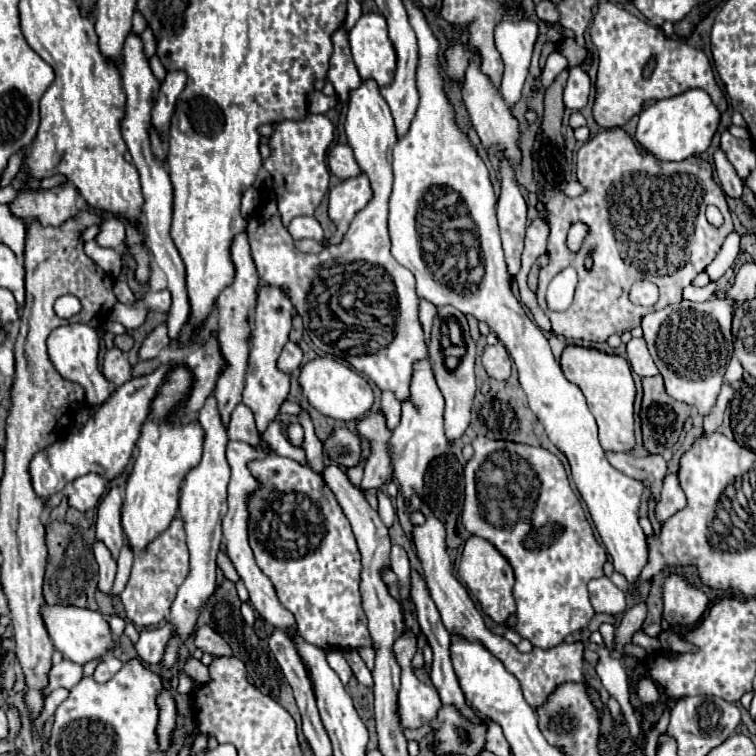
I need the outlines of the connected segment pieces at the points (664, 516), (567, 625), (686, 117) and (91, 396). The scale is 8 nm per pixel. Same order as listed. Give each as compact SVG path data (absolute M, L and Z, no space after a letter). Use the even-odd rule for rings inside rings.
M671 473L663 479L663 489L661 489L661 495L659 495L657 505L655 505L655 519L659 523L663 523L683 507L685 507L685 495L679 487L677 475Z
M475 437L473 441L473 457L467 461L465 465L465 503L463 503L463 511L461 511L461 521L465 525L465 529L471 533L471 535L479 535L487 541L491 541L511 563L513 571L515 571L515 587L513 587L513 597L515 597L515 603L517 603L517 633L523 637L523 639L529 639L533 643L533 647L541 647L541 649L549 649L549 647L555 647L559 645L569 633L575 633L583 627L587 627L589 619L595 615L591 603L589 603L589 593L587 593L587 583L589 579L593 577L601 577L603 575L603 563L607 561L607 555L605 555L605 549L595 541L595 535L593 535L593 529L585 517L585 511L581 507L581 501L577 499L577 495L571 491L571 485L569 485L569 479L567 479L567 473L565 473L565 467L563 463L553 455L549 453L547 449L543 447L527 447L527 445L521 445L521 443L513 443L513 441L491 441L487 437Z
M689 89L681 95L655 101L651 107L647 107L639 117L635 141L661 161L683 161L691 155L707 151L719 121L721 113L713 105L709 93L701 89Z
M85 323L61 325L49 333L47 351L49 351L49 359L51 359L53 367L57 369L57 373L65 381L71 381L71 383L77 383L83 387L85 399L91 407L101 407L101 403L105 403L105 399L109 399L109 395L113 395L111 383L103 377L103 373L99 369L99 337L97 337L95 329L91 329Z

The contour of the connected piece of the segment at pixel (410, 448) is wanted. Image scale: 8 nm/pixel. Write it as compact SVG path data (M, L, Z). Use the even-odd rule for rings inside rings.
M429 357L421 359L421 363L417 363L413 369L409 399L401 403L401 423L393 431L389 449L393 455L393 475L401 483L405 503L409 501L411 493L423 495L423 475L429 461L449 449L449 441L445 439L443 431L443 399L441 391L437 391L437 381L433 379L433 363L429 363Z

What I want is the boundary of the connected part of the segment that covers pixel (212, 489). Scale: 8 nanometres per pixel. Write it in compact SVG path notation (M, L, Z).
M209 395L209 399L205 401L205 407L199 411L197 419L205 431L203 457L201 457L199 465L187 473L185 487L183 487L181 499L179 499L179 515L185 521L187 547L191 553L191 573L185 579L185 583L179 587L177 597L171 605L169 619L175 623L177 633L167 645L161 667L175 667L177 665L177 647L193 633L203 603L215 591L217 553L219 553L219 545L223 541L221 519L227 511L227 483L229 483L229 465L225 459L225 445L229 439L225 433L225 423L221 423L221 415L217 415L217 399L213 399L213 395Z

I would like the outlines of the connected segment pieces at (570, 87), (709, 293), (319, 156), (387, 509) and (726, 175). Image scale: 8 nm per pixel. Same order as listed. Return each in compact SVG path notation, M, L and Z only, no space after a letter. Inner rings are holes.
M573 67L569 71L569 81L567 81L565 95L563 95L565 107L569 107L571 111L583 109L589 101L589 89L591 89L589 75L581 67Z
M709 281L705 287L697 287L697 285L689 285L683 289L683 299L687 301L707 301L715 295L717 291L717 281Z
M307 115L303 121L283 121L275 123L275 133L271 135L273 155L265 159L265 169L275 179L275 193L279 213L283 223L297 215L313 215L315 207L321 203L329 187L329 169L325 163L329 145L333 143L333 123L325 115Z
M381 489L377 491L377 501L379 501L379 517L381 517L381 521L387 525L387 527L391 527L391 523L393 523L393 519L395 519L395 509L393 509L393 503L391 503L391 499L387 497L387 493L383 493Z
M717 149L717 153L715 153L715 169L717 169L719 181L721 181L721 189L725 191L725 195L731 197L731 199L741 201L743 181L737 177L735 169L733 169L731 163L725 159L725 155L721 153L721 149Z

